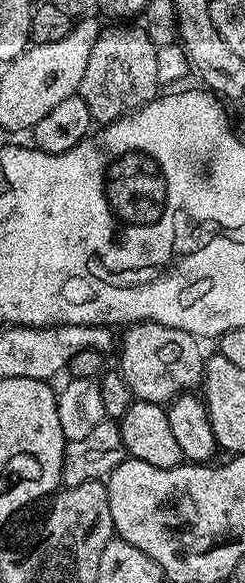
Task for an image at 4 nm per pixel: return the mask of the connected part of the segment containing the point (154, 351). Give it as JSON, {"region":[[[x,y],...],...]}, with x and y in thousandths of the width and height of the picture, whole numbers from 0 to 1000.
{"region":[[[539,554],[498,571],[473,602],[473,630],[551,686],[678,695],[727,678],[788,672],[820,659],[845,611],[824,609],[812,576],[649,554]]]}

